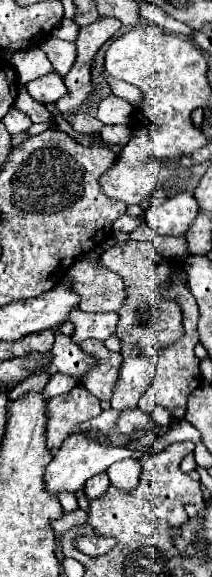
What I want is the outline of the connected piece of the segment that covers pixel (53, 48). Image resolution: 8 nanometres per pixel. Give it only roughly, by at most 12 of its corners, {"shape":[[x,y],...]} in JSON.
{"shape":[[54,36],[40,48],[52,62],[54,72],[68,74],[74,64],[76,46]]}

